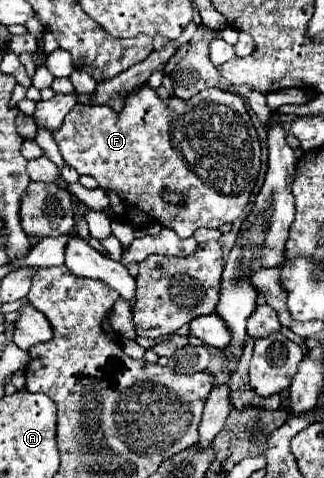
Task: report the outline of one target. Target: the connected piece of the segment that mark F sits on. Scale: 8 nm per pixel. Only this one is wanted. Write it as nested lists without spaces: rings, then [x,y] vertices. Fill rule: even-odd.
[[[146,84],[128,96],[126,104],[124,104],[124,110],[120,114],[116,114],[112,108],[108,106],[74,106],[74,110],[68,112],[68,116],[64,118],[64,124],[62,124],[62,130],[58,130],[58,134],[54,134],[54,140],[62,152],[62,158],[68,166],[76,168],[78,174],[88,174],[92,178],[98,180],[100,188],[104,188],[108,192],[110,198],[110,206],[114,210],[114,216],[118,216],[122,222],[126,224],[132,224],[132,226],[146,226],[148,222],[148,216],[154,216],[156,222],[160,222],[162,226],[168,226],[168,228],[176,228],[178,236],[180,238],[190,238],[198,228],[220,228],[222,224],[226,222],[236,222],[240,218],[240,214],[244,212],[248,200],[250,200],[250,194],[252,194],[252,188],[254,188],[254,182],[258,178],[258,172],[260,172],[260,142],[258,142],[258,134],[256,134],[256,128],[248,116],[248,110],[246,110],[246,104],[244,100],[234,94],[234,92],[228,92],[228,90],[220,90],[220,88],[214,88],[214,90],[204,90],[202,94],[196,94],[194,98],[190,100],[180,100],[180,98],[166,98],[166,100],[160,100],[156,96],[156,92],[152,88],[148,88]],[[168,188],[170,192],[178,192],[184,196],[186,204],[184,206],[174,206],[174,204],[168,204],[162,200],[162,190]]]

